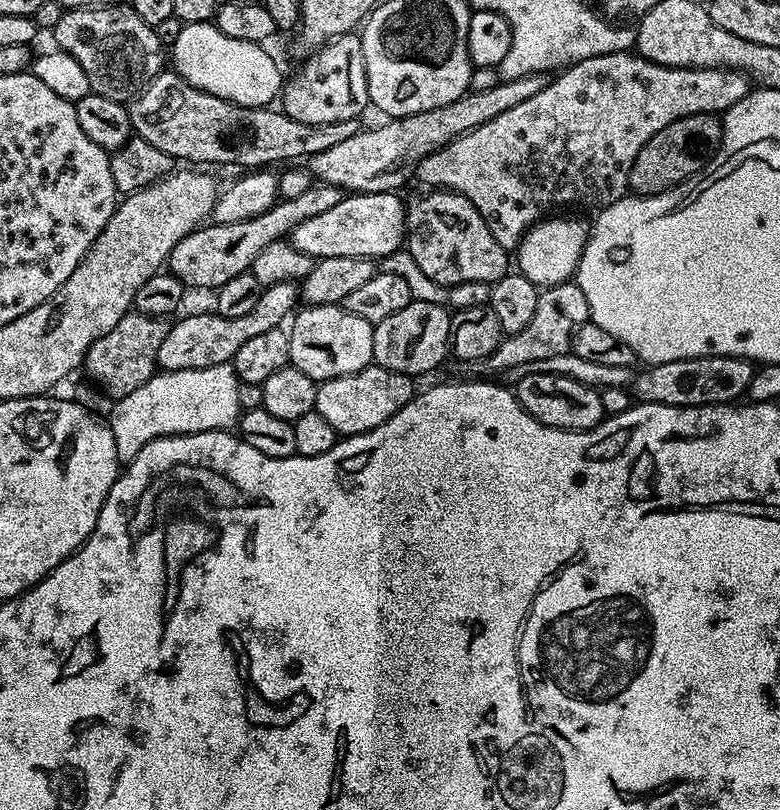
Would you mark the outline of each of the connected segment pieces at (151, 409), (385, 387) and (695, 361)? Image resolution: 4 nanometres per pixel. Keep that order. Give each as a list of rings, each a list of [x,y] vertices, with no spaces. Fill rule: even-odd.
[[[231,363],[206,366],[202,370],[161,371],[138,386],[134,394],[115,401],[110,427],[121,462],[135,458],[138,450],[160,436],[185,436],[191,432],[228,430],[240,419],[240,381]]]
[[[375,362],[368,365],[367,368],[358,370],[358,374],[342,374],[338,378],[322,380],[316,386],[316,407],[314,409],[330,426],[334,426],[337,437],[357,436],[366,434],[382,422],[386,422],[402,406],[406,406],[414,395],[413,377],[386,370],[378,366]]]
[[[703,356],[654,364],[645,369],[645,372],[635,373],[630,385],[637,401],[679,408],[701,408],[739,401],[747,393],[757,365],[744,356]]]

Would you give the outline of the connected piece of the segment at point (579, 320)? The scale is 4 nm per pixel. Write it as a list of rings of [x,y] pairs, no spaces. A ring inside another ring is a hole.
[[[567,282],[552,287],[545,287],[538,298],[538,310],[534,310],[534,318],[523,330],[513,336],[505,335],[499,346],[483,360],[483,367],[492,372],[514,370],[518,366],[527,366],[530,362],[538,362],[542,358],[554,358],[558,354],[566,354],[572,346],[572,336],[583,324],[589,323],[586,294],[574,282]]]

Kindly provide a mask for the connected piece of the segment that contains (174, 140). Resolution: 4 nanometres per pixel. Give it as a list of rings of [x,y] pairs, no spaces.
[[[162,70],[154,77],[153,80],[146,85],[141,92],[137,92],[134,99],[127,105],[128,116],[132,119],[132,130],[135,135],[140,136],[146,142],[150,142],[150,146],[158,146],[158,150],[162,150],[166,154],[170,154],[173,161],[189,160],[192,166],[212,166],[208,164],[241,164],[244,170],[260,170],[265,166],[276,166],[272,164],[283,165],[285,162],[300,162],[314,154],[322,154],[322,150],[330,150],[330,146],[335,146],[338,142],[346,142],[346,138],[354,138],[354,134],[362,131],[362,124],[359,119],[343,120],[342,122],[322,122],[321,124],[311,124],[310,122],[298,122],[294,118],[290,118],[282,110],[275,112],[275,107],[262,108],[244,108],[242,105],[236,105],[234,102],[224,101],[222,98],[215,97],[214,94],[208,94],[200,89],[196,89],[186,82],[173,70]]]

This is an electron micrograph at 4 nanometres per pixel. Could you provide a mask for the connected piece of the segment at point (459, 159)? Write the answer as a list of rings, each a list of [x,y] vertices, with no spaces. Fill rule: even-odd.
[[[632,50],[591,56],[585,60],[579,60],[577,64],[563,69],[555,78],[549,79],[548,85],[538,90],[534,98],[526,98],[526,102],[504,111],[503,114],[498,114],[498,118],[490,118],[490,122],[482,122],[482,126],[470,130],[465,136],[459,136],[457,140],[451,140],[438,151],[431,152],[426,158],[422,158],[422,162],[415,165],[414,176],[415,179],[418,178],[422,183],[428,184],[424,186],[443,186],[445,189],[457,192],[460,196],[465,196],[476,207],[478,214],[482,214],[486,226],[490,226],[490,234],[494,234],[498,246],[506,250],[516,250],[520,247],[524,236],[552,212],[550,210],[555,204],[585,204],[588,208],[599,210],[629,195],[628,175],[634,158],[638,150],[642,150],[642,146],[646,146],[646,142],[650,142],[650,138],[658,134],[658,130],[666,130],[670,122],[678,122],[678,118],[686,118],[690,114],[727,112],[730,106],[734,106],[734,102],[748,96],[750,91],[748,83],[750,83],[749,77],[743,72],[737,72],[734,68],[671,68],[650,62],[645,56]]]

